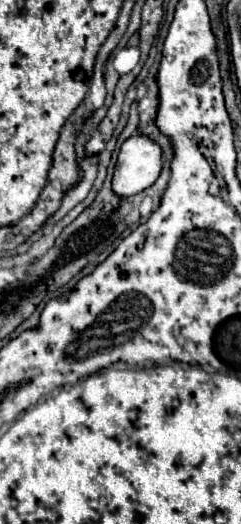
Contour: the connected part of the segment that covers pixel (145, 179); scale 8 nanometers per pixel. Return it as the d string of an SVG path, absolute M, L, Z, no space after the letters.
M145 134L129 136L119 152L113 188L119 196L133 196L149 188L163 168L163 150L161 146Z

